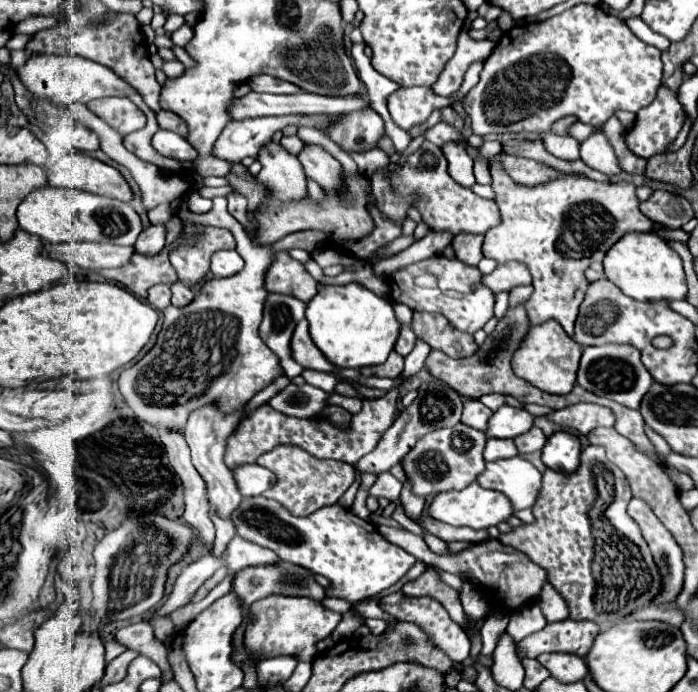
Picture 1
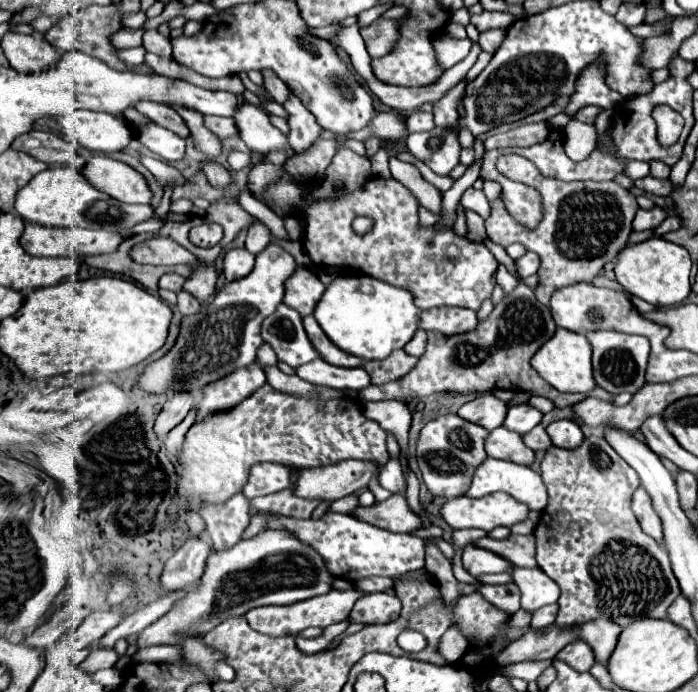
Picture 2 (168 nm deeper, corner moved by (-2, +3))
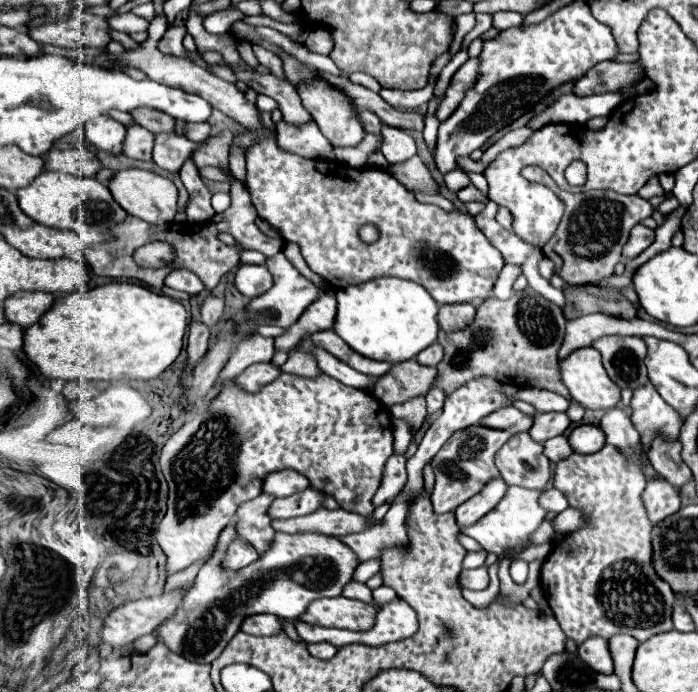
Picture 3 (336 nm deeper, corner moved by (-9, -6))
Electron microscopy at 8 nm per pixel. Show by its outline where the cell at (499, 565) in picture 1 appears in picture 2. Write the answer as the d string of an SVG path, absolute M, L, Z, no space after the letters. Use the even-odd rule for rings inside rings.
M468 545L464 549L462 561L464 561L466 571L474 577L478 577L482 573L512 573L516 569L508 559L504 559L492 551L474 547L474 545Z

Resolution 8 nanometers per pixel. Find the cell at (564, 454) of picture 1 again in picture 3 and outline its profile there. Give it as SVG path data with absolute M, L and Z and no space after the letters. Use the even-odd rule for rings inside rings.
M581 424L569 434L569 442L579 454L595 454L605 446L605 436L597 424Z

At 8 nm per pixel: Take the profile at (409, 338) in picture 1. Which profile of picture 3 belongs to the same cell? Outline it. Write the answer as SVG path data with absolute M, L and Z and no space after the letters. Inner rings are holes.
M435 342L435 344L431 344L429 348L425 348L423 352L419 352L415 360L417 360L419 364L423 364L423 366L437 366L439 360L443 360L443 346Z

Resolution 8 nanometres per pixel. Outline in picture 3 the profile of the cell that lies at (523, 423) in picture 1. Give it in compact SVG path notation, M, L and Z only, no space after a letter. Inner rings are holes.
M547 412L547 414L535 414L535 424L529 430L531 438L535 442L545 442L549 438L561 436L569 430L571 420L565 412Z

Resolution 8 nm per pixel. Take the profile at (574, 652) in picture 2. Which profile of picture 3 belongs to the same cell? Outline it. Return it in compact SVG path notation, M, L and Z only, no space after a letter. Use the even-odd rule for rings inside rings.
M591 636L577 648L577 652L583 658L583 662L587 662L589 668L593 668L595 672L613 674L613 658L607 640L599 636Z

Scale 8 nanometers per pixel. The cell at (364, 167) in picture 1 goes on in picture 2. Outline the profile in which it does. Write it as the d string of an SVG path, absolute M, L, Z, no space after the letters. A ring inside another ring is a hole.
M264 71L262 75L264 75L264 87L266 87L268 93L274 97L274 101L280 103L280 105L286 103L286 101L290 99L290 95L292 95L292 91L288 89L288 85L282 83L272 71Z

